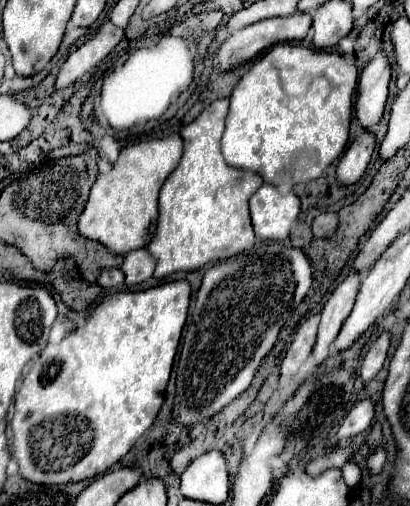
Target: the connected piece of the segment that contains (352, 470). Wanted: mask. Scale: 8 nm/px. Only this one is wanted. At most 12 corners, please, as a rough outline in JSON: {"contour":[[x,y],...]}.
{"contour":[[354,460],[346,462],[342,476],[350,488],[360,484],[362,468]]}

